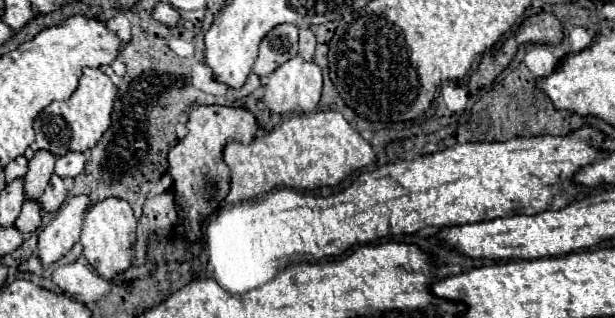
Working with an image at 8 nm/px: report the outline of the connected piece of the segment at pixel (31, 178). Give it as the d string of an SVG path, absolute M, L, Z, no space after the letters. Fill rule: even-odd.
M36 151L28 161L28 171L24 175L24 195L26 199L38 201L54 173L56 157L50 151Z

